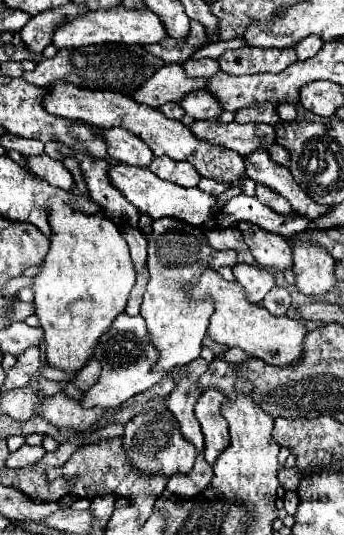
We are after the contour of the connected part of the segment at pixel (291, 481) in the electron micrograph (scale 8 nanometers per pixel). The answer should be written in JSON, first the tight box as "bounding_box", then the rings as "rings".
{"bounding_box":[279,469,301,491],"rings":[[[281,469],[279,471],[279,483],[289,491],[295,491],[297,489],[297,485],[299,485],[299,481],[301,481],[301,475],[299,475],[299,471],[297,469]]]}

